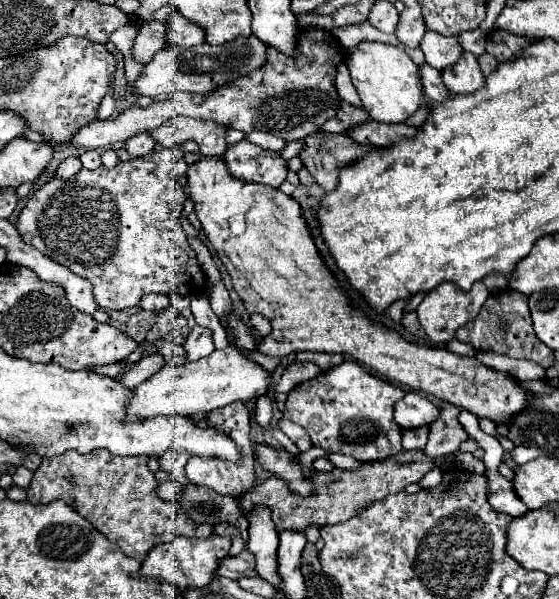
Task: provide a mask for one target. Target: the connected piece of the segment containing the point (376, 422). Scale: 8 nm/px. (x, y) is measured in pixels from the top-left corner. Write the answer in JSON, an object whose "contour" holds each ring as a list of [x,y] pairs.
{"contour":[[[345,360],[313,380],[295,386],[289,392],[283,416],[301,424],[313,446],[373,462],[401,452],[401,426],[393,420],[393,404],[403,396],[403,388],[371,376],[357,362]]]}

